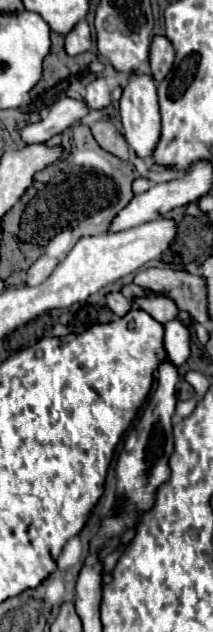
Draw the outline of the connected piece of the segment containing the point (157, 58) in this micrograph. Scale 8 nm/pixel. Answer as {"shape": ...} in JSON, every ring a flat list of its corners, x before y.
{"shape":[[153,36,151,50,149,50,149,62,151,62,151,76,155,78,155,82,161,82,167,76,167,72,173,66,173,60,175,60,175,50,169,38]]}

